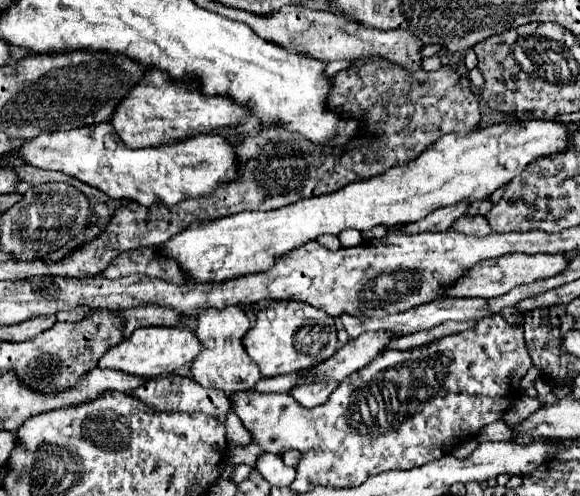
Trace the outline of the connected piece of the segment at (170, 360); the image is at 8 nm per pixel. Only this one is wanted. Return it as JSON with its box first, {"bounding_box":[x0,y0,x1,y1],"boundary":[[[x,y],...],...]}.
{"bounding_box":[100,326,200,378],"boundary":[[[146,326],[140,330],[134,330],[132,336],[124,338],[116,348],[110,348],[100,360],[100,368],[112,368],[112,370],[122,370],[126,374],[136,374],[136,376],[146,376],[154,378],[160,374],[170,374],[176,372],[178,368],[192,364],[194,358],[200,354],[200,340],[196,334],[186,328],[186,326]]]}

